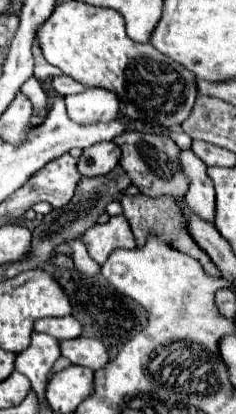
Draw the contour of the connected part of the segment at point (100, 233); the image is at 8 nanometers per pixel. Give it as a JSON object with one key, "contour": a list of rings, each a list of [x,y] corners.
{"contour":[[[123,215],[111,217],[107,223],[97,223],[81,237],[93,261],[103,265],[109,253],[117,247],[135,247],[135,237],[131,233],[129,221]]]}

